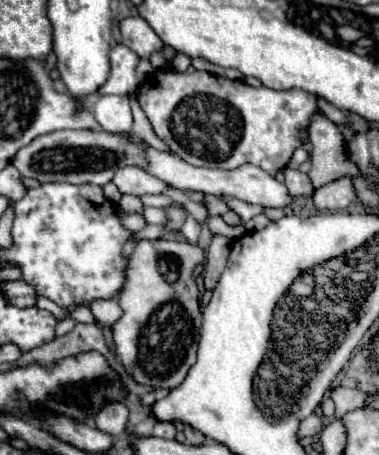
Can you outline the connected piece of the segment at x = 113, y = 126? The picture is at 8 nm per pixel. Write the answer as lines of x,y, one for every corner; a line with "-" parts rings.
99,96
93,106
93,116
107,132
131,132
133,114
127,96

